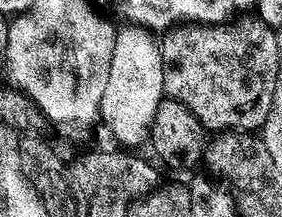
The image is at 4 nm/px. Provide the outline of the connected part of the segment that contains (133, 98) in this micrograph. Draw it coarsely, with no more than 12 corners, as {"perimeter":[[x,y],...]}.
{"perimeter":[[118,29],[100,121],[141,148],[165,95],[161,48]]}

